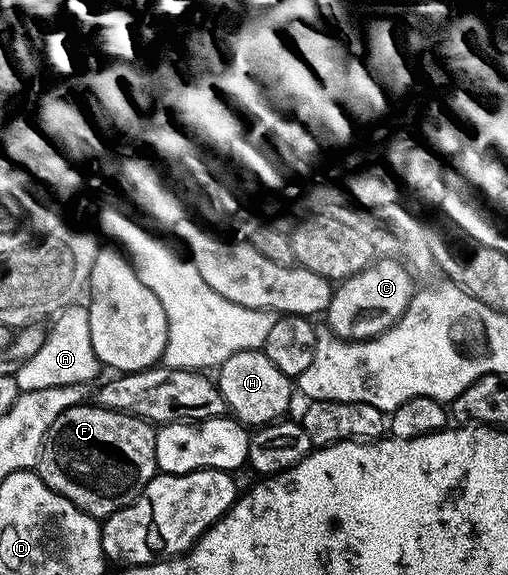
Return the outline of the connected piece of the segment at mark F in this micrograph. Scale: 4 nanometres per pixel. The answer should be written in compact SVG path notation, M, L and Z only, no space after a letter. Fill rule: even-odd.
M80 404L69 408L61 412L57 420L53 420L43 441L43 447L39 449L39 479L49 488L53 488L53 492L65 496L65 500L69 500L89 516L100 520L108 518L113 512L137 500L149 480L155 477L155 431L156 427L152 423L132 414L113 412L109 408L94 404Z

